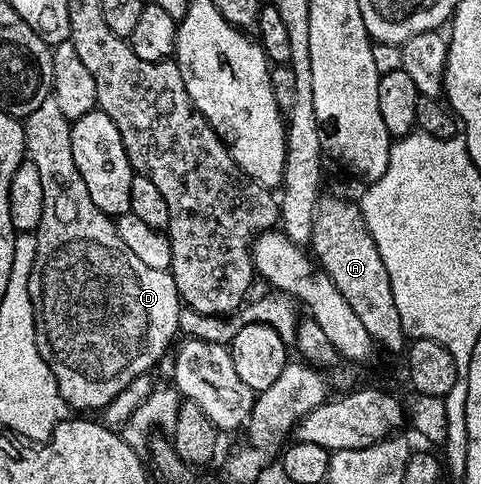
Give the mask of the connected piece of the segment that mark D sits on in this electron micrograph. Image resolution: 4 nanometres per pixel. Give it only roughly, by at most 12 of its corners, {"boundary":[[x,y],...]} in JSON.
{"boundary":[[49,96],[24,117],[43,218],[35,342],[97,414],[181,328],[173,273],[127,250]]}

